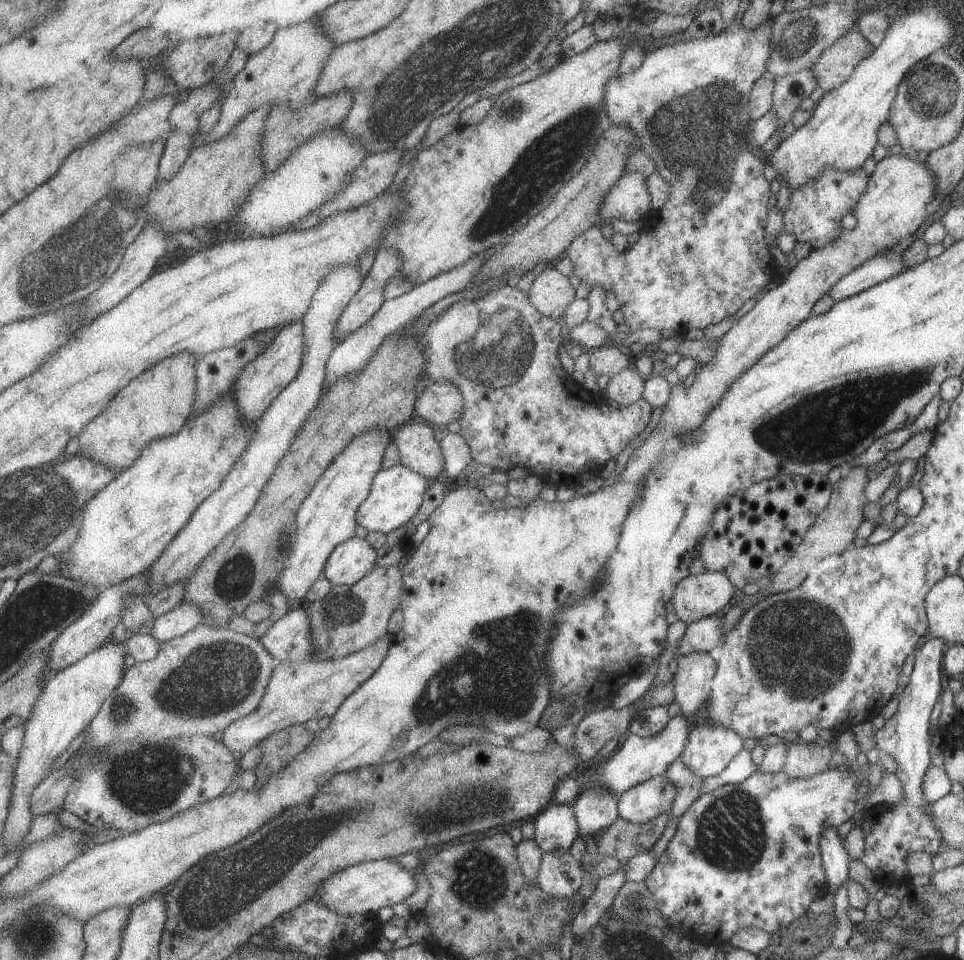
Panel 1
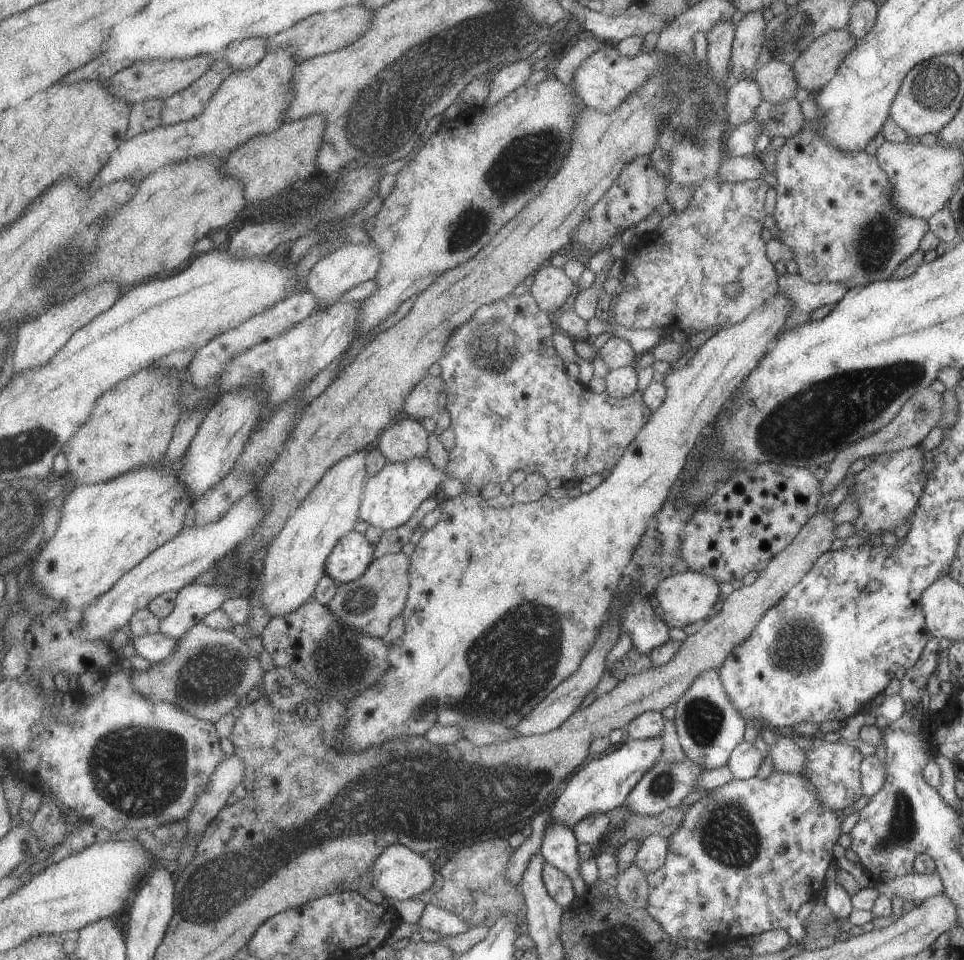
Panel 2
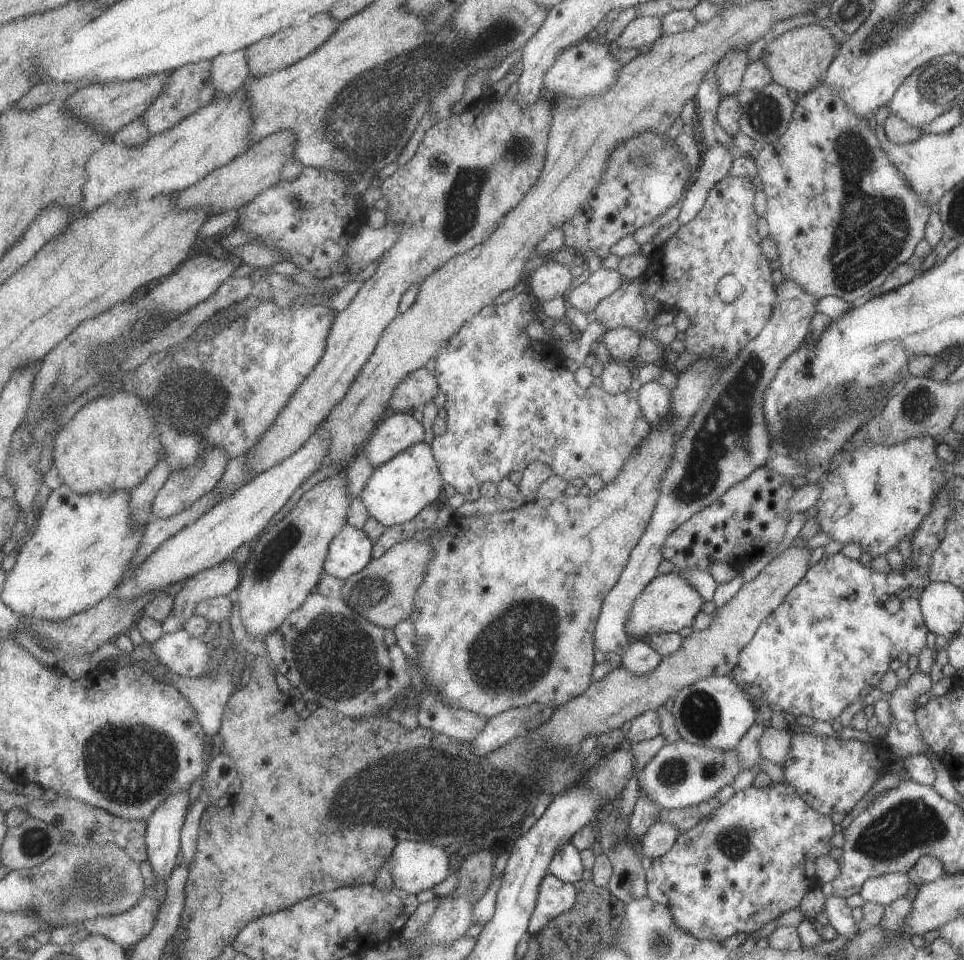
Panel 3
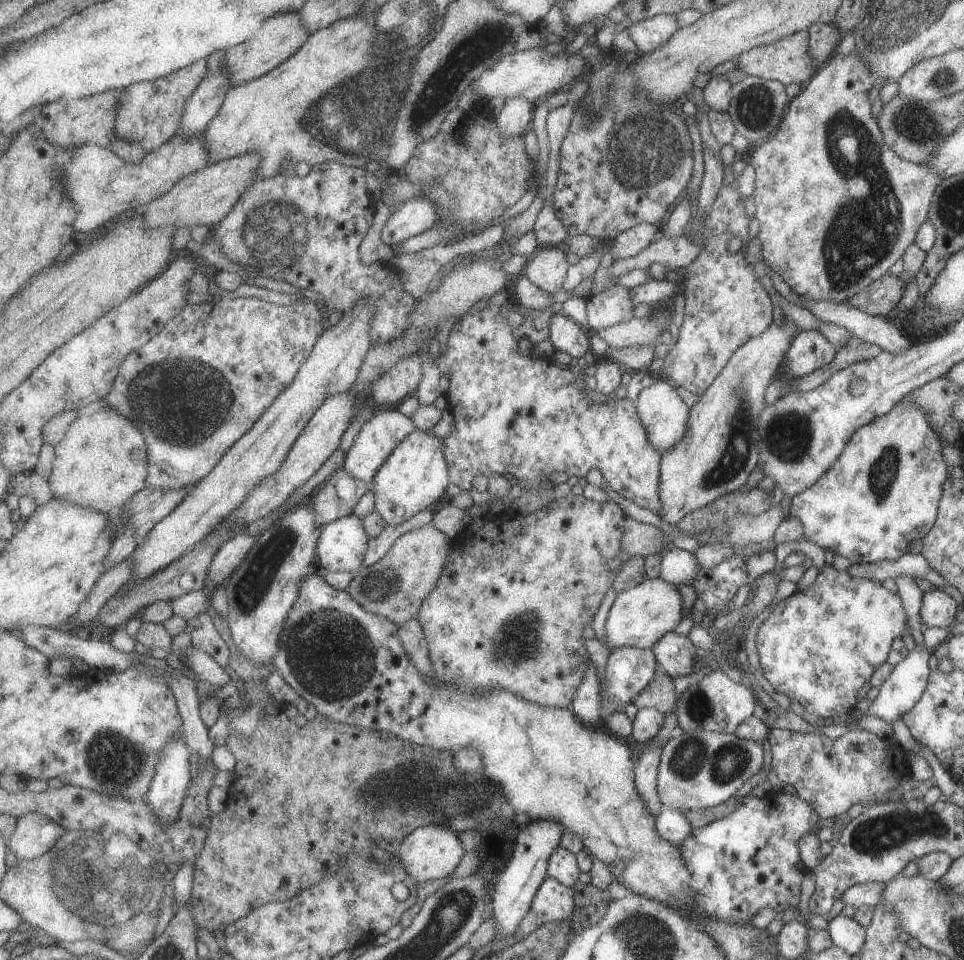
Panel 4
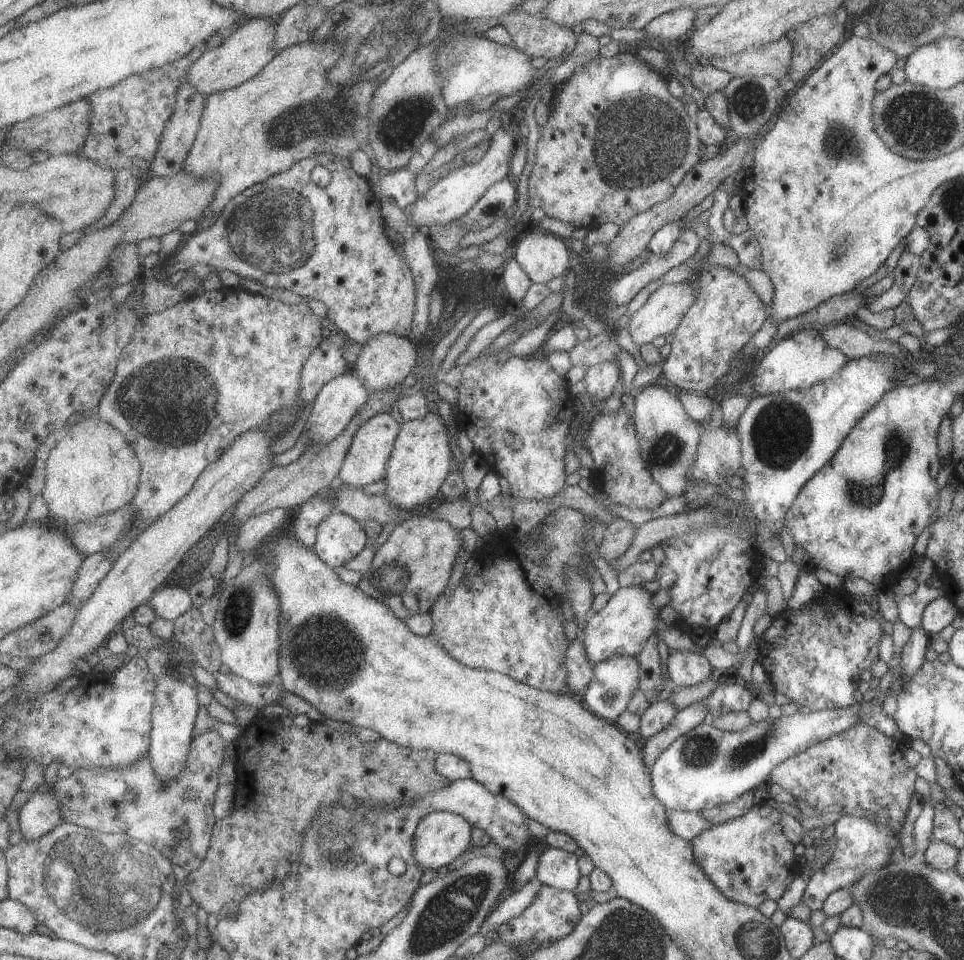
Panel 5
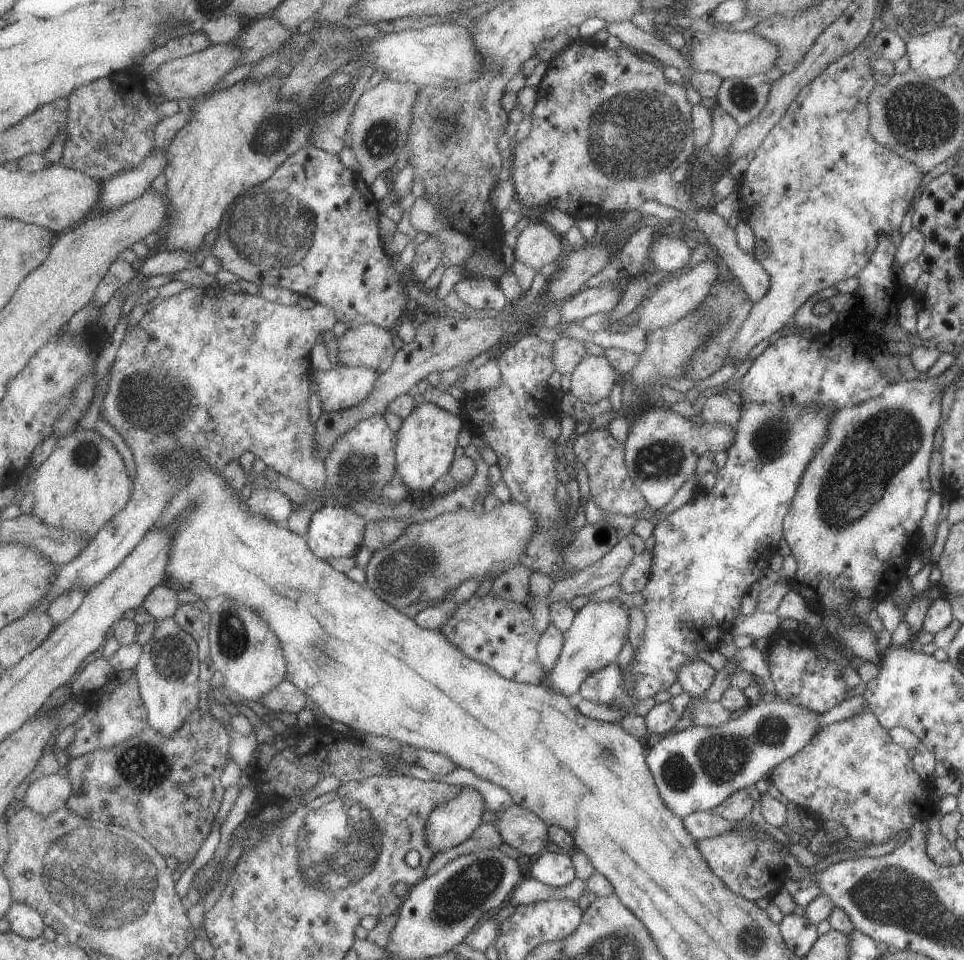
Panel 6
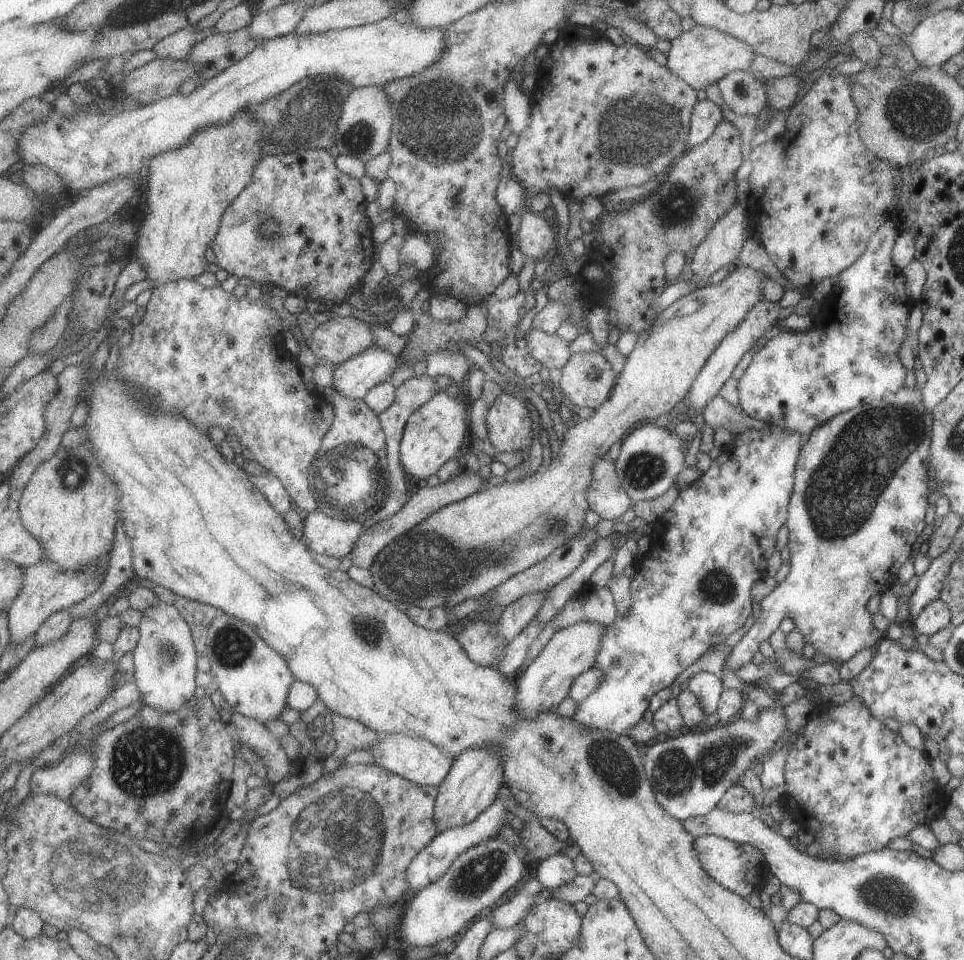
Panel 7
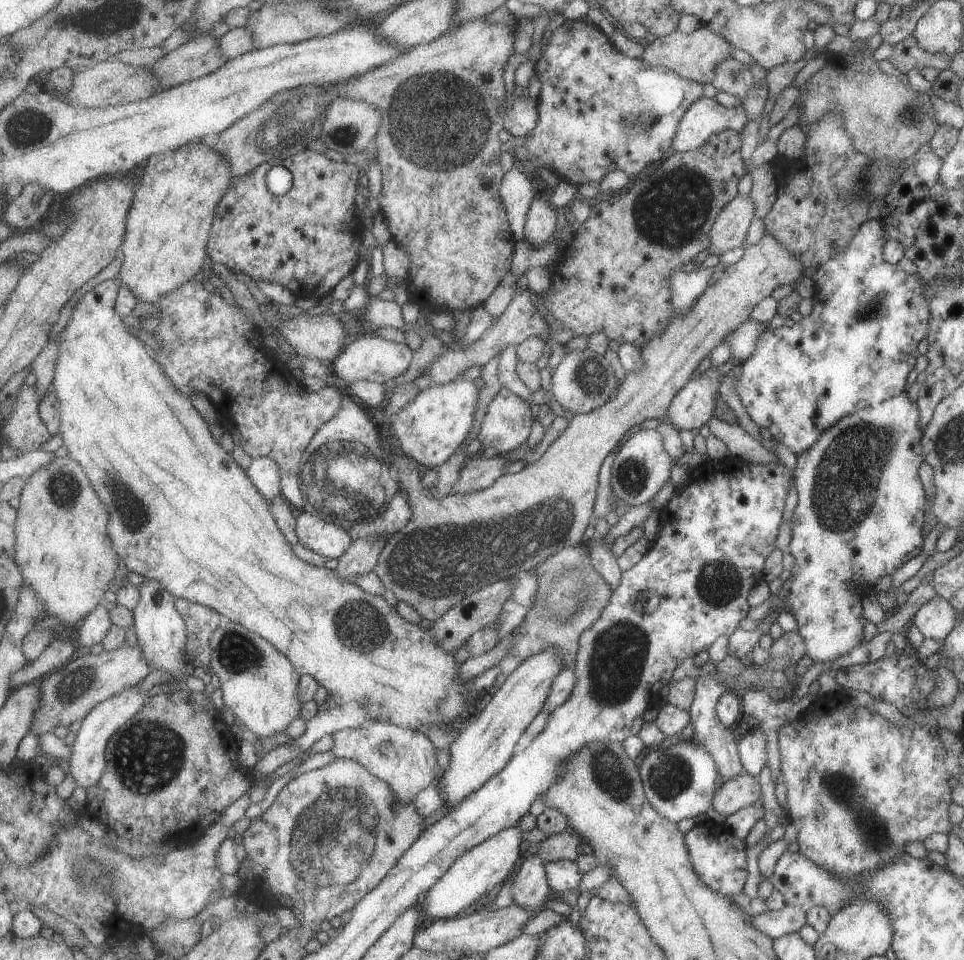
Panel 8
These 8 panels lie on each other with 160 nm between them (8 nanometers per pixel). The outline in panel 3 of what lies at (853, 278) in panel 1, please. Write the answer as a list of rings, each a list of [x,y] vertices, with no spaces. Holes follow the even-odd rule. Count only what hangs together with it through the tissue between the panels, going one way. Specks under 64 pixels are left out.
[[[782,279],[780,284],[776,286],[776,301],[769,320],[757,333],[757,336],[749,340],[732,361],[728,362],[717,382],[701,401],[689,426],[682,432],[681,438],[677,441],[670,465],[664,470],[657,504],[650,516],[649,524],[645,527],[639,542],[630,552],[627,564],[621,571],[617,582],[609,590],[600,606],[593,641],[594,648],[597,650],[602,653],[611,651],[620,653],[628,649],[631,639],[629,639],[624,627],[626,618],[629,616],[633,601],[641,594],[645,585],[649,584],[649,581],[657,575],[657,566],[664,559],[661,549],[671,531],[703,507],[710,505],[730,486],[749,476],[753,469],[764,465],[768,457],[771,456],[773,449],[768,441],[766,422],[761,410],[763,391],[767,388],[767,383],[774,377],[778,364],[781,364],[781,361],[805,340],[809,332],[813,333],[810,323],[813,313],[816,311],[816,300],[817,298],[804,291],[797,283],[789,279]],[[531,703],[524,707],[507,709],[486,719],[485,726],[470,742],[472,751],[476,755],[484,755],[503,746],[512,738],[543,724],[553,710],[539,703]]]

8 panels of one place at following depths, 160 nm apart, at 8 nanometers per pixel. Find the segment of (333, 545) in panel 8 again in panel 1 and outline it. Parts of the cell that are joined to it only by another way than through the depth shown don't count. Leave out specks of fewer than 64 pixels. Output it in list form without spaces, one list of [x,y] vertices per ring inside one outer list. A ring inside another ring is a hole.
[[[353,536],[341,542],[327,558],[321,575],[333,585],[356,584],[376,567],[376,551],[365,538]]]

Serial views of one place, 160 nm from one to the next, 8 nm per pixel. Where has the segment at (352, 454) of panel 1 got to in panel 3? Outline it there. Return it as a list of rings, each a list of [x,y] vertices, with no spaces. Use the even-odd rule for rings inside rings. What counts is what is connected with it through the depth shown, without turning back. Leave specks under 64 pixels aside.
[[[342,468],[314,484],[289,513],[251,543],[249,556],[241,566],[240,584],[232,594],[249,639],[263,641],[267,633],[301,606],[319,582],[329,543],[346,524],[348,506],[353,500],[346,489],[344,472]]]

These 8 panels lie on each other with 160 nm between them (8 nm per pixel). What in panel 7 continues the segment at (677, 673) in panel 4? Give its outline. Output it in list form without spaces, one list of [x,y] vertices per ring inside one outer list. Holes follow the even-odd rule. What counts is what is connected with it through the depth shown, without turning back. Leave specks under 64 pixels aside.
[[[699,672],[689,678],[687,689],[697,698],[699,708],[707,717],[716,712],[719,696],[726,688],[723,687],[722,681],[717,676],[707,672]]]

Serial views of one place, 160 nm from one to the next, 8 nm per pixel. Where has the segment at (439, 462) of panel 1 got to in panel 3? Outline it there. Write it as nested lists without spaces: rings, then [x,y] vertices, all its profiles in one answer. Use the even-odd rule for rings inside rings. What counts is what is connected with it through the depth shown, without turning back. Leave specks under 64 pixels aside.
[[[388,411],[383,420],[376,426],[374,433],[367,440],[361,454],[368,458],[373,468],[391,460],[396,454],[403,452],[412,444],[423,442],[423,427],[420,422],[413,419],[410,413]]]

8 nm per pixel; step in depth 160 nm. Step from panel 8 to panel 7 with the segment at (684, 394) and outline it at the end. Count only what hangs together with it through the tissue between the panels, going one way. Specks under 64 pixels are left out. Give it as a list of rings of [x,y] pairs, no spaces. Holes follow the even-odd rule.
[[[764,299],[759,300],[745,314],[745,318],[737,324],[737,328],[733,332],[729,332],[724,340],[721,340],[721,343],[717,344],[717,347],[711,352],[699,374],[695,376],[695,380],[693,380],[689,390],[687,390],[687,394],[685,394],[684,398],[687,400],[687,403],[684,405],[684,408],[688,412],[699,414],[705,410],[705,404],[709,404],[709,400],[718,395],[719,388],[732,377],[731,372],[733,372],[743,354],[765,334],[766,330],[779,323],[779,310],[778,302],[769,302]]]

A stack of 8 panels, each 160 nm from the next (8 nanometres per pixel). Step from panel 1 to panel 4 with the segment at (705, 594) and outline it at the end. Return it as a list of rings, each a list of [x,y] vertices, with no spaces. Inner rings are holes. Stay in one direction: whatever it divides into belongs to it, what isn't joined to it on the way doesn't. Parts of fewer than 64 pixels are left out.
[[[661,578],[643,580],[637,586],[616,594],[603,625],[603,638],[609,648],[633,647],[651,649],[653,644],[666,634],[674,631],[683,618],[683,600],[672,583]]]

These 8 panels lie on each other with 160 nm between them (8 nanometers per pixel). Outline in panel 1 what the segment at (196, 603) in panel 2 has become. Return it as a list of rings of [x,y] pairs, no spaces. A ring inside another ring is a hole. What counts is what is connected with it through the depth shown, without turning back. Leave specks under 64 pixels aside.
[[[183,602],[177,609],[157,617],[152,636],[161,644],[186,636],[196,630],[203,621],[200,609],[189,602]]]

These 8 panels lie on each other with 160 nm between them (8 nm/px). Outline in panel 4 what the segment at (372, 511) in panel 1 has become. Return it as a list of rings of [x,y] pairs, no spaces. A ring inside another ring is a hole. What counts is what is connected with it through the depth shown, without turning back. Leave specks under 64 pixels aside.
[[[415,428],[389,454],[371,482],[374,511],[388,526],[397,526],[417,514],[430,508],[446,490],[449,483],[447,466],[441,452],[441,438],[431,431],[421,431]]]

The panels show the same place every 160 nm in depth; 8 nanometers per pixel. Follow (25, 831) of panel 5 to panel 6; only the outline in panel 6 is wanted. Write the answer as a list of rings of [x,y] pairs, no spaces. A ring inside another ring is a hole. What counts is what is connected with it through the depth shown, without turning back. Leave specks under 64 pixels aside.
[[[49,774],[41,776],[30,784],[24,797],[24,804],[39,814],[51,814],[67,805],[73,794],[73,782],[68,775]]]

